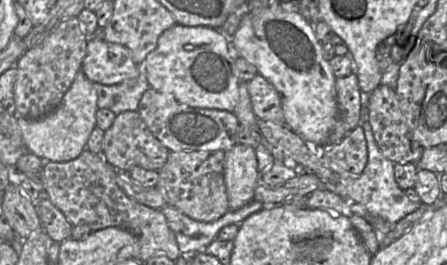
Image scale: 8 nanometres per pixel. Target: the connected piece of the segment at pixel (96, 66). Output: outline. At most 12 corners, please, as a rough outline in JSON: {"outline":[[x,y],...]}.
{"outline":[[89,38],[81,69],[110,86],[142,67],[127,47]]}

